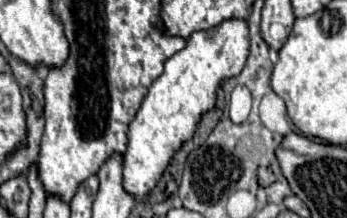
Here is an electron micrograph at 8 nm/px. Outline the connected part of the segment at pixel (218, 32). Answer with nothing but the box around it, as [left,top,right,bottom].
[123,18,249,202]

